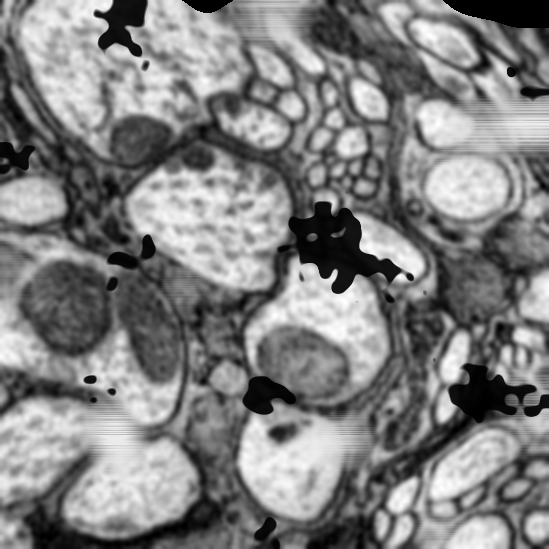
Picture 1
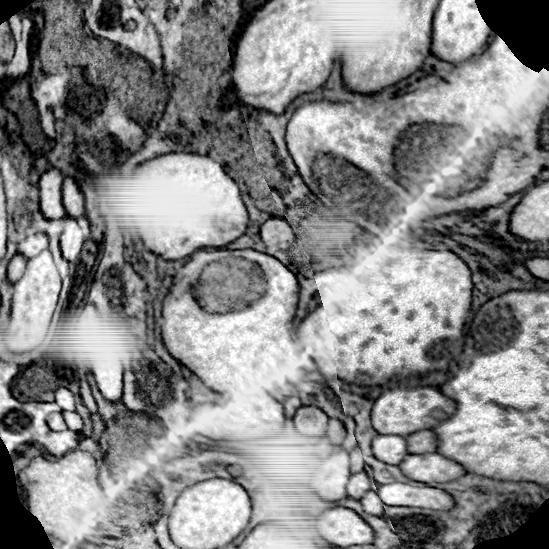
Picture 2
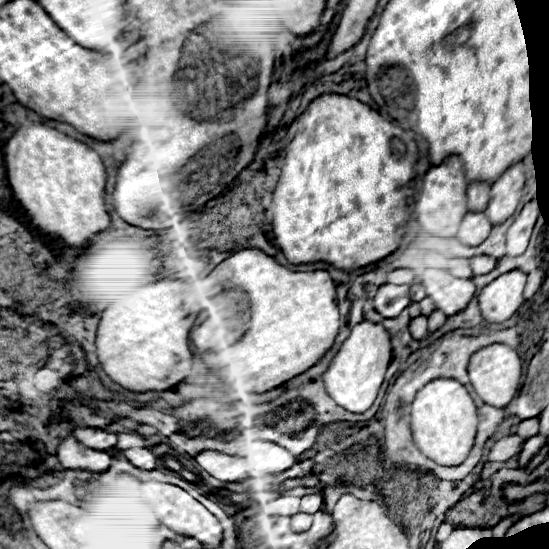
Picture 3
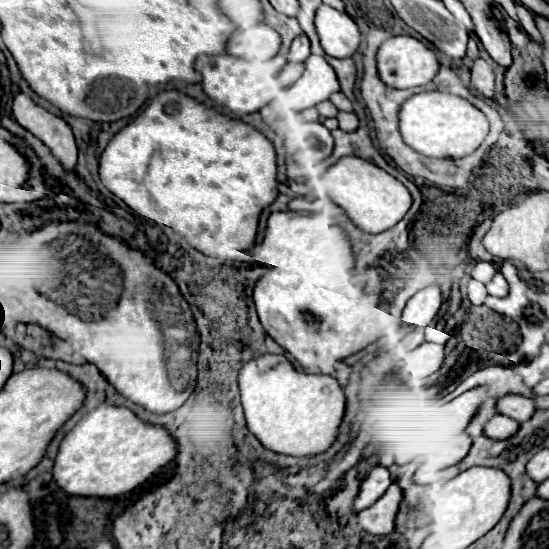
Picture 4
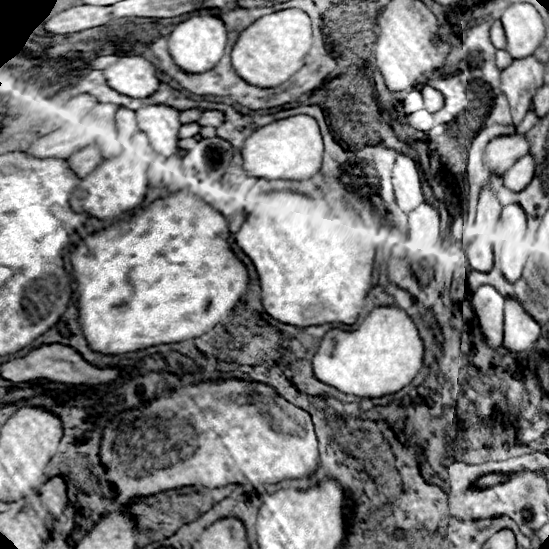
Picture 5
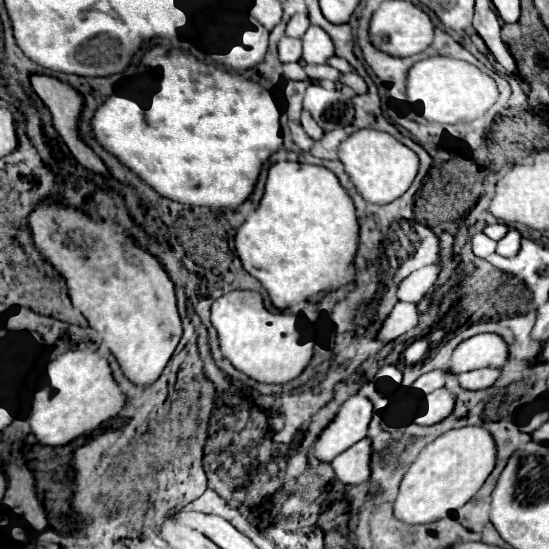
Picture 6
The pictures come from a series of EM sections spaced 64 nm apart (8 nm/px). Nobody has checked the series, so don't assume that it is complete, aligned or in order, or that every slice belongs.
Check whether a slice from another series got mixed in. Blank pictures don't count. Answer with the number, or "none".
none

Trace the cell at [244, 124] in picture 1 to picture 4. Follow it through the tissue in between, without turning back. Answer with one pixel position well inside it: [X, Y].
[239, 86]

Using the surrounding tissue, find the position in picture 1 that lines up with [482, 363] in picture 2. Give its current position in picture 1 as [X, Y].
[164, 119]

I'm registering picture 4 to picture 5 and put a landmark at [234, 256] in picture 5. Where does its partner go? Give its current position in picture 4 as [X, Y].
[254, 223]

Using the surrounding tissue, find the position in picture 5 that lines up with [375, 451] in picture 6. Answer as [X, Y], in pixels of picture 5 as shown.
[522, 312]

